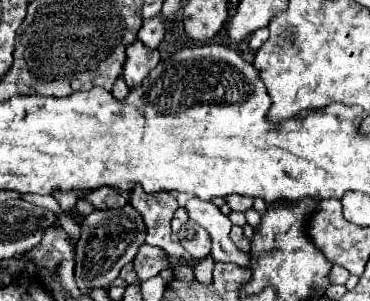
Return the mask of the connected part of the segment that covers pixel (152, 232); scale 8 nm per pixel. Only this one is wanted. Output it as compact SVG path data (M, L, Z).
M134 187L130 193L130 205L140 211L146 223L146 243L162 247L168 251L172 257L180 257L186 263L192 263L192 255L178 243L170 239L170 221L174 211L178 209L178 201L172 193L168 191L158 191L158 193L146 193L142 187Z

